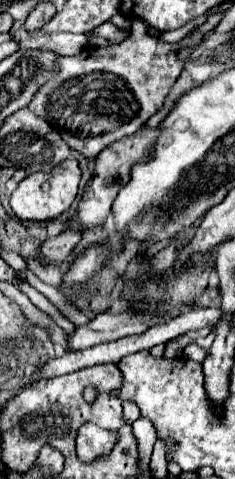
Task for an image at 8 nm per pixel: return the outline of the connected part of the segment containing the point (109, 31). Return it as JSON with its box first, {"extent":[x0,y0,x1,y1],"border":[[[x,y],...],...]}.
{"extent":[93,22,127,44],"border":[[[105,22],[105,24],[101,24],[99,28],[95,28],[95,30],[93,30],[93,36],[103,36],[103,38],[111,40],[113,44],[123,42],[123,40],[127,38],[127,36],[123,36],[123,32],[121,32],[113,22]]]}

